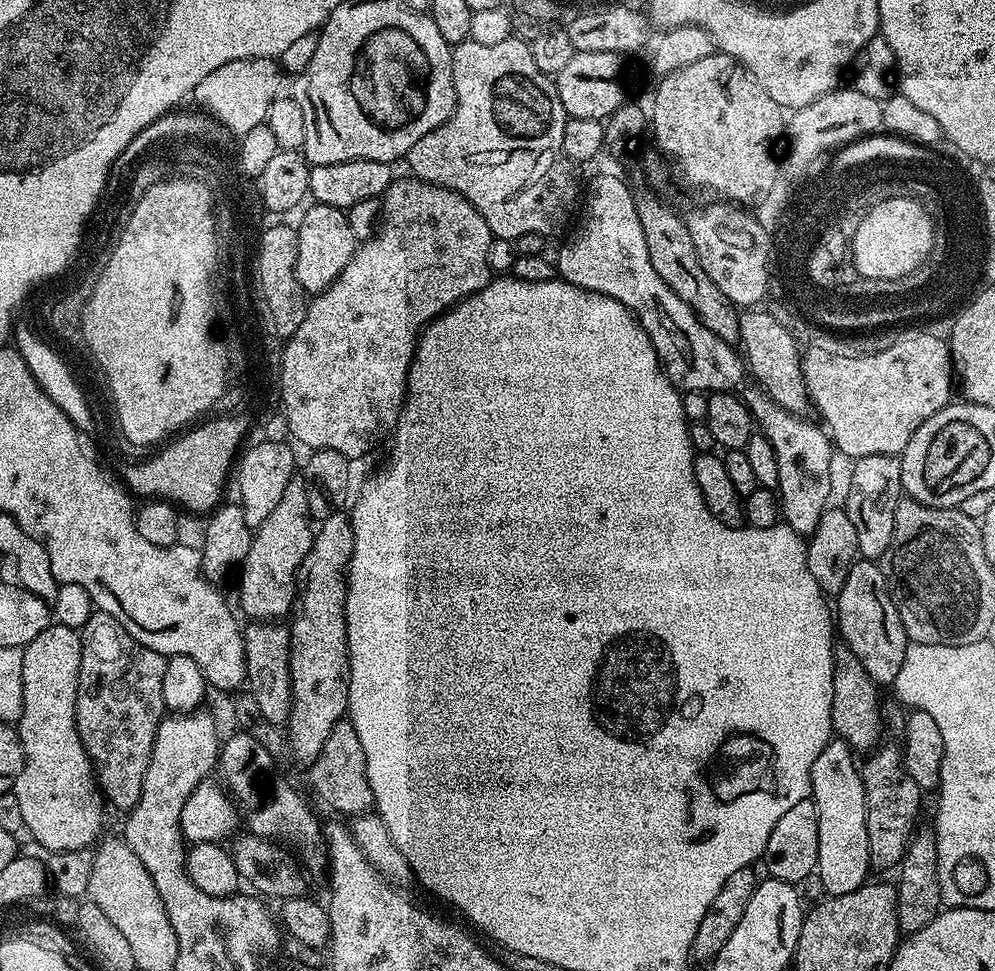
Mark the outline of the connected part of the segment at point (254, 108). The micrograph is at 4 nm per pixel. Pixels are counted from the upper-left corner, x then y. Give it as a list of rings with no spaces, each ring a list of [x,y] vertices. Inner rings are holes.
[[[242,58],[218,66],[218,70],[206,74],[202,82],[192,91],[191,99],[202,106],[218,123],[225,124],[239,138],[246,135],[254,126],[265,123],[268,111],[276,97],[281,95],[280,76],[282,69],[275,59]]]

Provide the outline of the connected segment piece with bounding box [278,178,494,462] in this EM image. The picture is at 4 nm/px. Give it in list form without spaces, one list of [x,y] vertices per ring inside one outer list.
[[[393,179],[391,186],[382,197],[382,211],[376,233],[357,247],[352,260],[346,262],[346,270],[342,270],[338,278],[334,278],[334,282],[326,291],[315,293],[307,301],[308,309],[302,318],[302,326],[294,330],[281,354],[280,375],[285,379],[285,383],[278,389],[278,400],[284,403],[282,411],[288,423],[289,437],[293,441],[296,439],[298,443],[305,444],[308,450],[338,450],[338,454],[342,454],[350,462],[356,462],[359,456],[374,451],[383,440],[385,443],[391,437],[396,421],[400,419],[400,409],[404,406],[408,368],[412,365],[412,355],[416,352],[416,341],[420,333],[437,316],[459,304],[467,296],[472,296],[478,290],[485,288],[490,279],[488,255],[490,242],[494,237],[490,226],[486,226],[486,218],[482,218],[482,214],[474,210],[472,203],[454,190],[444,188],[441,184],[427,184],[425,180],[407,179]]]

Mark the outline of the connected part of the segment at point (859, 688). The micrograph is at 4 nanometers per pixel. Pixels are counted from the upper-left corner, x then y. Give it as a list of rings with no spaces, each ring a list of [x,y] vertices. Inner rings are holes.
[[[843,646],[837,647],[832,653],[832,677],[834,678],[834,702],[832,703],[832,730],[839,739],[846,740],[848,745],[857,753],[864,754],[869,750],[875,749],[881,743],[882,723],[881,705],[882,696],[879,696],[878,686],[866,674],[866,666],[858,662],[854,655],[854,650]]]

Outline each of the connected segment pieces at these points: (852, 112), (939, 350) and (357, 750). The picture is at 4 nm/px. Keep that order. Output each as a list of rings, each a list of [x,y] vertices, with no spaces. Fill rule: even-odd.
[[[841,86],[830,94],[810,102],[810,106],[795,109],[786,124],[788,157],[782,164],[786,172],[792,174],[802,171],[810,178],[816,178],[825,171],[830,157],[840,151],[844,145],[869,137],[881,131],[881,101],[869,98],[867,94],[858,94],[854,86]]]
[[[916,326],[897,329],[885,342],[881,333],[857,336],[822,334],[803,351],[801,368],[811,407],[820,411],[835,451],[852,456],[855,461],[870,454],[897,455],[904,451],[914,430],[953,399],[954,369],[947,339],[932,332],[919,332]]]
[[[340,720],[334,730],[330,730],[322,750],[318,750],[318,758],[312,760],[307,772],[317,798],[334,811],[345,812],[348,818],[373,811],[374,794],[370,790],[370,778],[366,778],[366,754],[362,754],[362,741],[358,739],[358,730],[354,730],[351,720]]]

